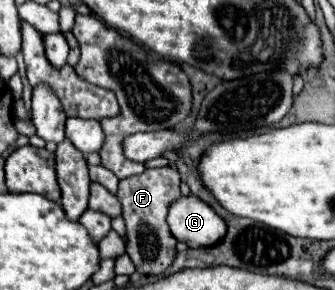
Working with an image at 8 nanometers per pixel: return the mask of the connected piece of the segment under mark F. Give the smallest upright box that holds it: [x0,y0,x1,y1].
[118,166,180,274]

